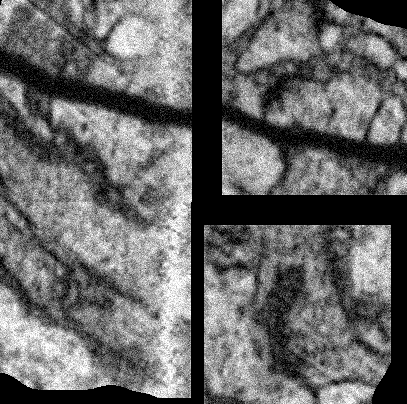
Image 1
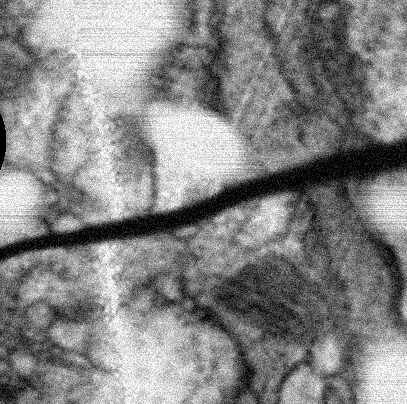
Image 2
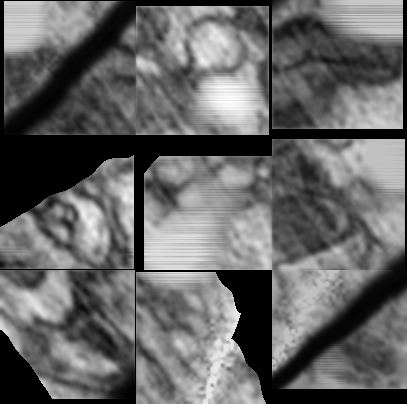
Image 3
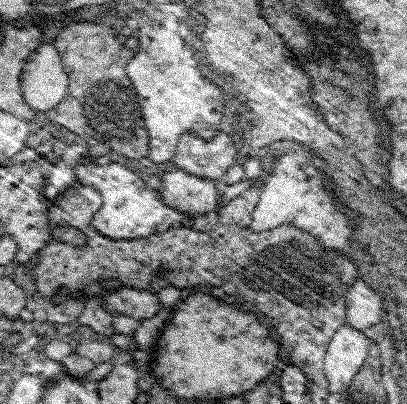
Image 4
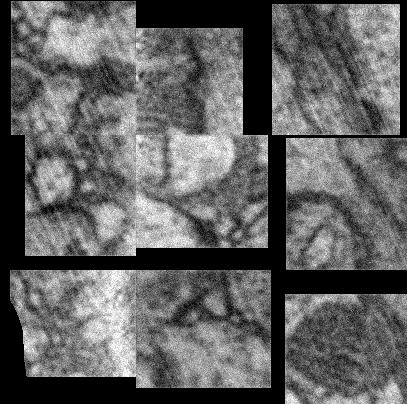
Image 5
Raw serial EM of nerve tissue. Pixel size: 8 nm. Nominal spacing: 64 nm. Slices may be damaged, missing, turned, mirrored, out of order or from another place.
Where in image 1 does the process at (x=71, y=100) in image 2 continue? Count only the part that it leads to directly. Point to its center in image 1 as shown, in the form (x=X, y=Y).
(x=131, y=38)

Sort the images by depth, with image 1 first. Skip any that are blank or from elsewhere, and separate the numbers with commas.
1, 3, 4, 2, 5

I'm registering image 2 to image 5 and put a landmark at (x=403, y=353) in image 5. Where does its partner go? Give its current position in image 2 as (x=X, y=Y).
(x=344, y=315)

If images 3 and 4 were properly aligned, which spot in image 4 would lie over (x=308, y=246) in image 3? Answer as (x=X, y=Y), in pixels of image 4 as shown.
(x=132, y=107)

